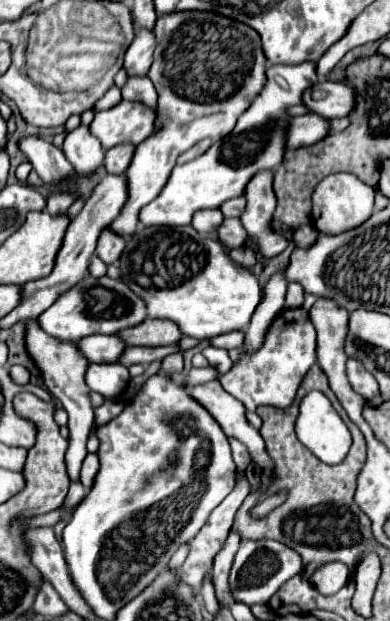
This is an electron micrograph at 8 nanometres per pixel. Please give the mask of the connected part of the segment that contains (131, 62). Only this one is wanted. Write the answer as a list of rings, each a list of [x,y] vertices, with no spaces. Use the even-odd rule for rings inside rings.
[[[138,27],[132,45],[124,53],[124,69],[128,75],[146,75],[154,59],[154,33]]]

